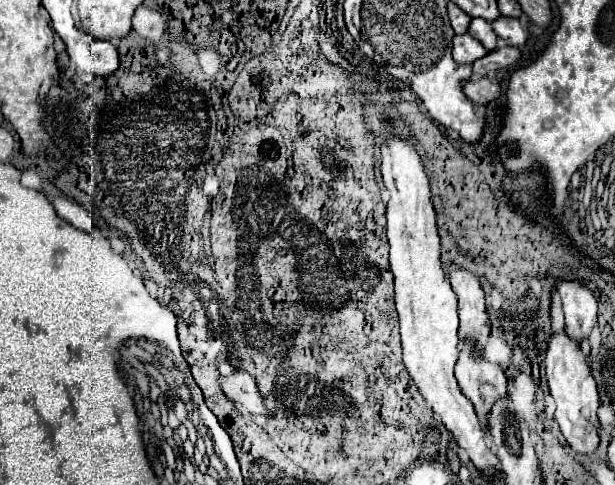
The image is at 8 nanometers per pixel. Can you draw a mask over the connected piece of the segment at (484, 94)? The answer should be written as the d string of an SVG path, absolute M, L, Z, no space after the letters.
M487 77L485 79L479 79L479 81L467 81L463 85L463 91L465 95L473 101L473 103L479 103L483 107L487 107L489 103L495 103L499 97L501 97L501 87L499 83L493 83L489 81Z

